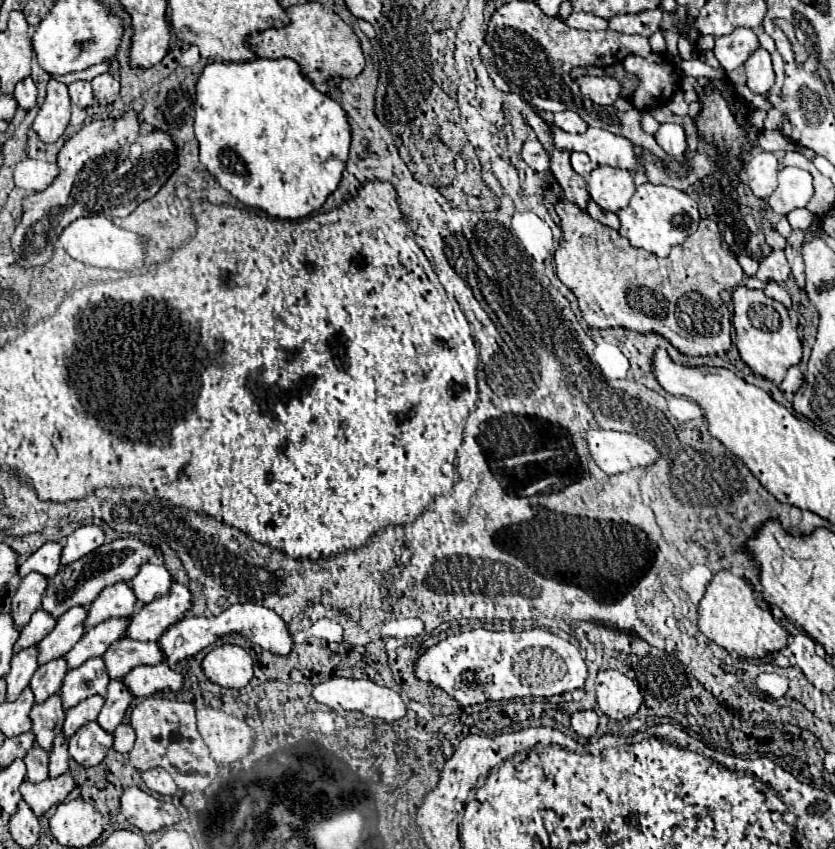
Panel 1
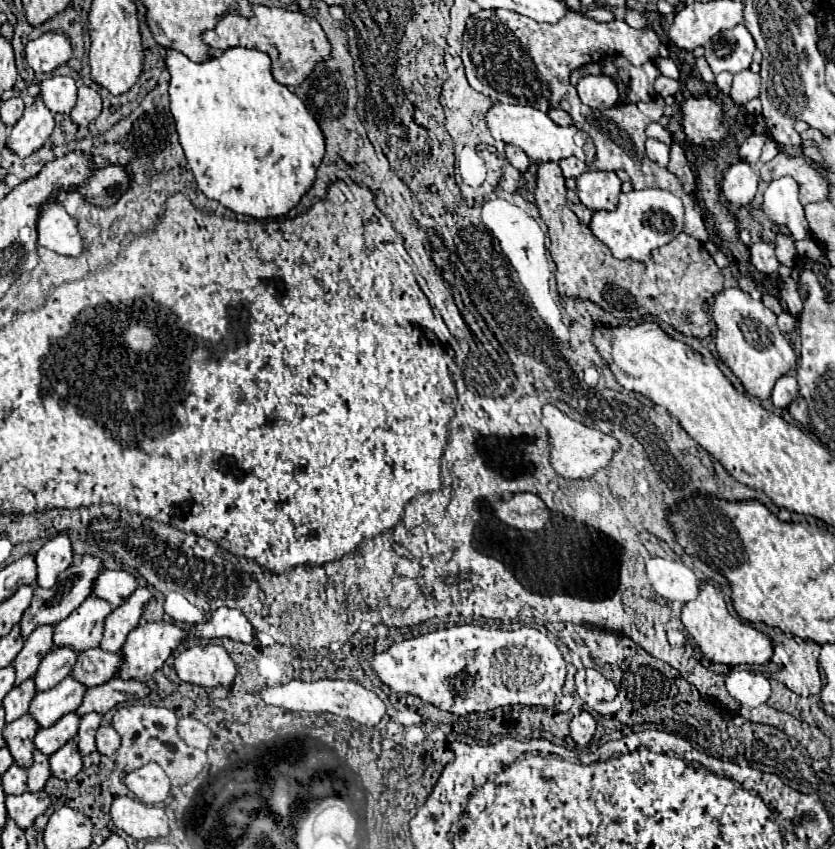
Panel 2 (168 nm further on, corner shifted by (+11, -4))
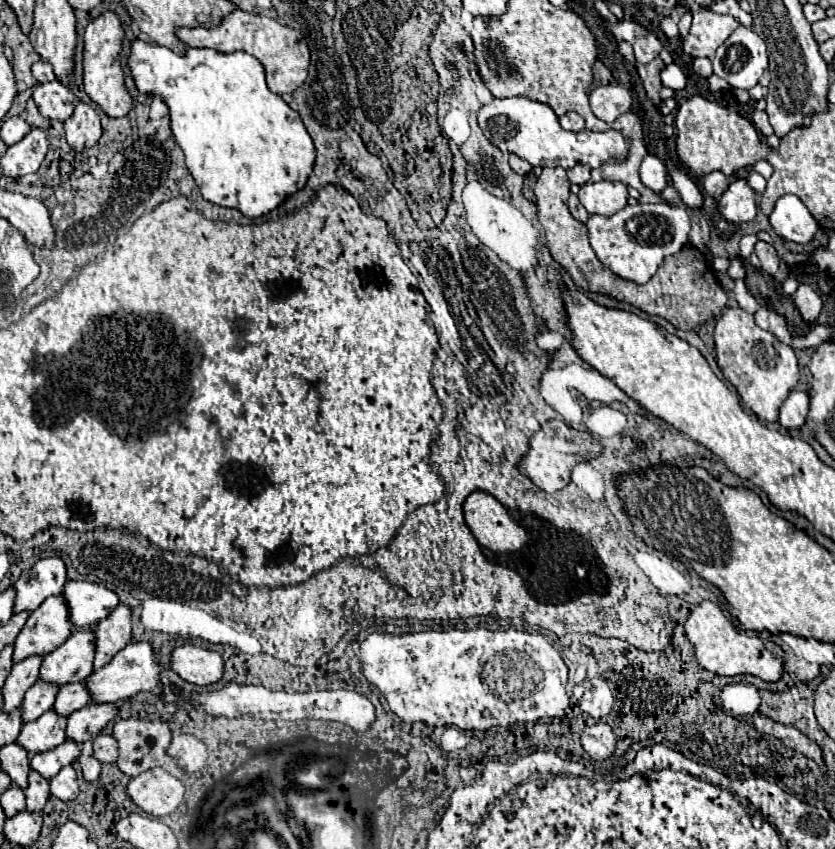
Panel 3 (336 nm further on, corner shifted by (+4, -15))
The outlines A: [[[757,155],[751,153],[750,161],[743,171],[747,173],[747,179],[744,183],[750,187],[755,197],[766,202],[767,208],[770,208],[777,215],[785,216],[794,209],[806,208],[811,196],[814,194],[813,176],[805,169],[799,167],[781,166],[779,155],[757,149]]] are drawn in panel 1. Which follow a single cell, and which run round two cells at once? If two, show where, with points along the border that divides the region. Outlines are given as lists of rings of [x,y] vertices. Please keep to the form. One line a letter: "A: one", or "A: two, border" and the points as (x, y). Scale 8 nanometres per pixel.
A: two, border (781, 166), (777, 172), (776, 187), (765, 201)

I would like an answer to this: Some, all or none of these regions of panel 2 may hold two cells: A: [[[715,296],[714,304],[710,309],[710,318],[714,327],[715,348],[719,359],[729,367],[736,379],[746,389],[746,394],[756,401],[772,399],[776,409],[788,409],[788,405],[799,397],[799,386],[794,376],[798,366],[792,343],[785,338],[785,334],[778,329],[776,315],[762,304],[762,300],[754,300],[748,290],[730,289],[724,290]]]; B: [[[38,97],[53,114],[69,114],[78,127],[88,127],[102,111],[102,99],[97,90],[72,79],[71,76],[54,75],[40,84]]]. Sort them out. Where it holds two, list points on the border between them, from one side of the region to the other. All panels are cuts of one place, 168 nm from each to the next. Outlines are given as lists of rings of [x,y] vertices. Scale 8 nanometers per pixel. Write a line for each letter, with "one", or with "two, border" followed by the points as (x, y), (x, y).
A: two, border (791, 373), (784, 374), (773, 385), (769, 398)
B: two, border (78, 83), (76, 86), (75, 103), (69, 113)

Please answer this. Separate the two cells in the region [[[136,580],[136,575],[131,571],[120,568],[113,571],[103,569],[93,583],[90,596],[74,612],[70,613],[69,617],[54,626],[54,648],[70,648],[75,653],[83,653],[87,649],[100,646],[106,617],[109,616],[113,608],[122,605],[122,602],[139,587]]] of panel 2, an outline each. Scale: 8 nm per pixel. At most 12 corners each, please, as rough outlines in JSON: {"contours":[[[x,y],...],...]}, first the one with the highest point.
{"contours":[[[102,570],[91,595],[122,605],[139,586],[128,570]],[[90,594],[54,626],[54,648],[100,646],[113,607]]]}

